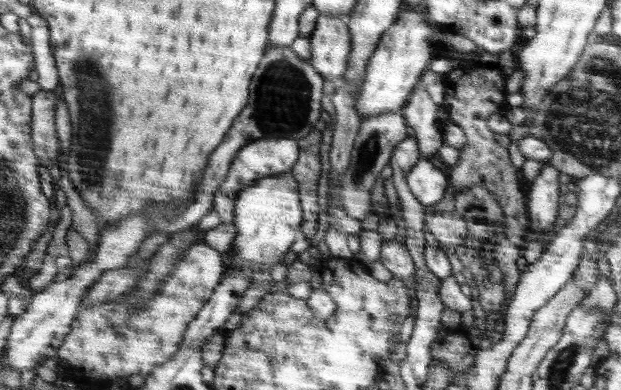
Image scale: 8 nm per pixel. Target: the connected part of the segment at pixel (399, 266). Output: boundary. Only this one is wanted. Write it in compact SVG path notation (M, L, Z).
M387 240L381 246L379 261L391 271L394 278L407 283L412 282L415 276L413 257L403 243L397 240Z

